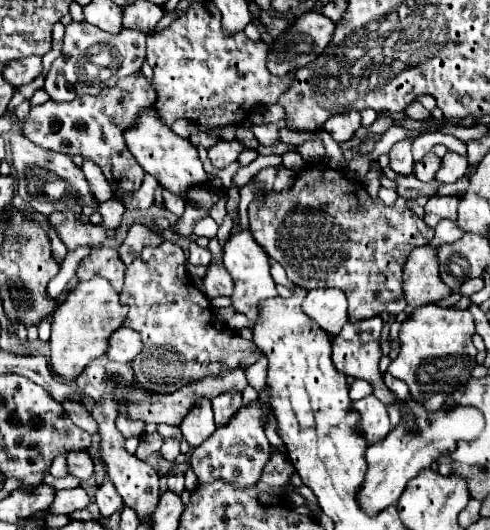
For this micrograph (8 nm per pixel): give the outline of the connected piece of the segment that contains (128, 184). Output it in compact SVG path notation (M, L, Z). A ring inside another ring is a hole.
M143 72L131 74L127 78L121 78L113 88L103 88L97 96L81 96L73 102L57 104L53 100L31 108L29 118L25 124L21 124L23 134L37 146L45 150L55 150L63 154L81 154L91 158L105 174L109 184L113 186L113 192L117 196L125 192L139 190L145 172L141 166L137 166L137 160L133 154L129 154L123 130L133 124L133 118L137 118L137 110L155 104L155 90L151 88L149 80Z

